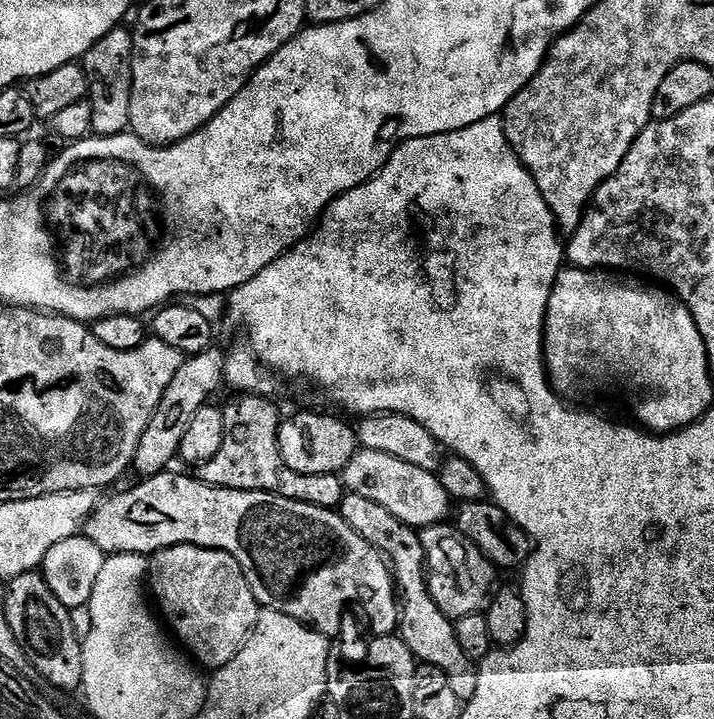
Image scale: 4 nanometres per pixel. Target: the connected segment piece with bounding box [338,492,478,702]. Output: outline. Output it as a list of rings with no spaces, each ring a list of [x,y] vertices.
[[[353,492],[345,495],[338,511],[351,528],[358,530],[358,534],[362,534],[366,542],[373,544],[390,561],[390,571],[396,581],[400,603],[400,639],[406,642],[419,663],[438,666],[438,670],[446,674],[454,694],[458,694],[461,702],[474,698],[474,690],[478,690],[478,668],[473,660],[466,658],[466,650],[462,650],[458,642],[455,623],[446,614],[442,614],[442,610],[438,610],[434,598],[428,593],[420,532],[398,522],[398,518],[394,518],[390,510],[378,506],[378,502],[370,502]]]

